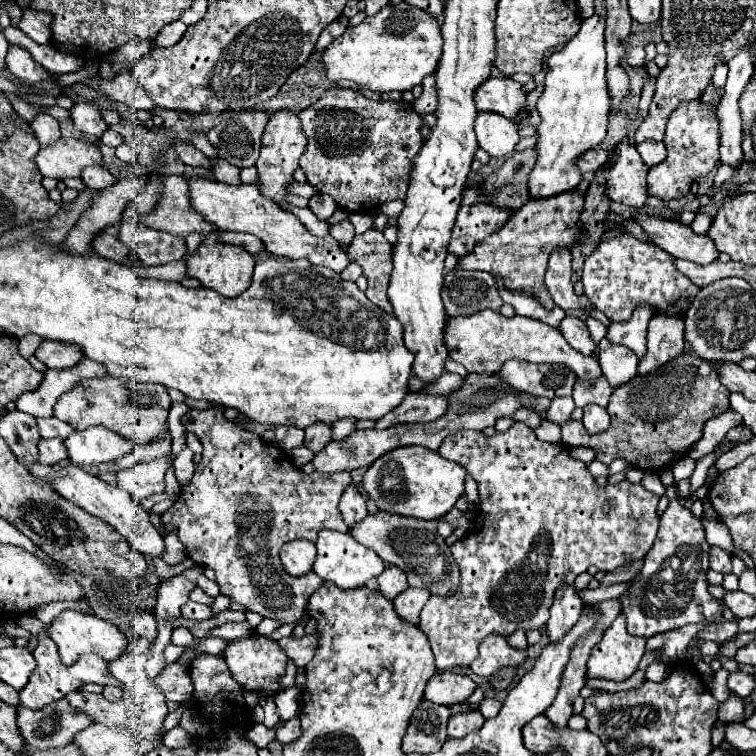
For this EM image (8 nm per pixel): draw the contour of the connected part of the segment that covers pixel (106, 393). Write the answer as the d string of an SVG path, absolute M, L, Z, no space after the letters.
M86 378L78 386L60 396L54 406L54 416L68 422L76 430L86 430L90 426L106 426L112 432L134 442L134 446L148 446L166 432L168 410L172 400L166 386L162 384L140 384L124 378Z

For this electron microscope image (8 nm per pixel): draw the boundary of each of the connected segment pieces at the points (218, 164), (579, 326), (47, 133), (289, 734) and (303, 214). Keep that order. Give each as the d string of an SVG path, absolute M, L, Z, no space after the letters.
M212 158L210 168L212 168L212 174L214 174L214 178L216 178L218 182L240 184L240 176L238 176L238 174L240 174L240 168L228 164L226 160L222 160L222 158Z
M566 316L562 322L560 322L560 332L564 334L564 338L568 340L568 344L572 348L576 348L578 352L582 354L592 354L596 344L592 342L590 334L588 334L588 328L586 324L576 318L576 316Z
M38 114L32 122L30 122L32 132L36 134L40 146L48 146L52 142L56 142L60 138L60 128L58 128L58 120L52 118L50 114Z
M290 718L288 722L284 722L284 726L280 726L276 730L276 740L280 740L282 744L288 744L292 740L296 740L300 736L300 718Z
M287 202L286 204L282 204L281 207L286 211L295 214L311 234L324 237L330 233L329 224L320 221L309 208L298 208Z

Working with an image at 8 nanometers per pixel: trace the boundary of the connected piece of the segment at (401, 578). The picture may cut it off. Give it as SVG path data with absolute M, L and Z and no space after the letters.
M392 564L384 566L384 572L378 576L378 584L380 584L380 594L384 594L388 600L394 600L400 592L404 592L404 588L408 588L404 572L400 572L400 568Z

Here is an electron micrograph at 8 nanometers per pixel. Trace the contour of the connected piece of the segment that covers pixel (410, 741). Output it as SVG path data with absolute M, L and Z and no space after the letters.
M422 700L410 718L406 736L402 740L402 752L430 754L440 750L448 738L446 734L448 716L450 716L450 706Z

